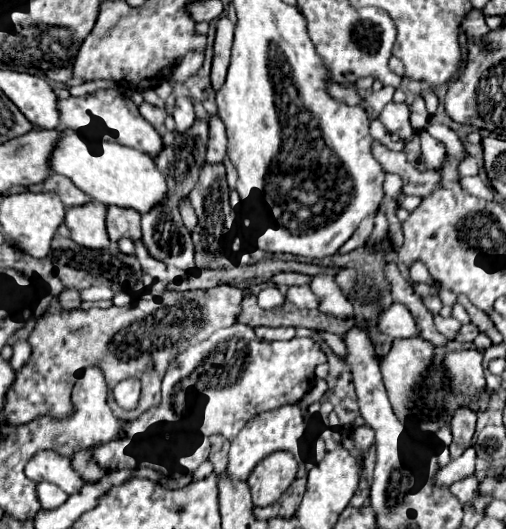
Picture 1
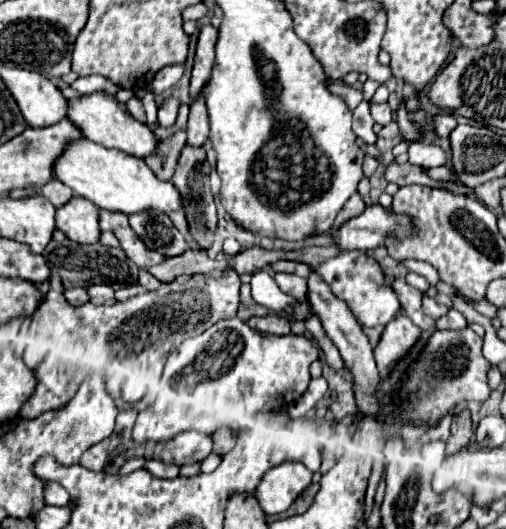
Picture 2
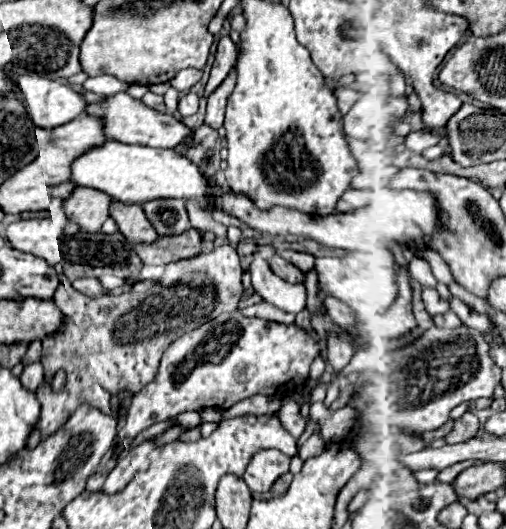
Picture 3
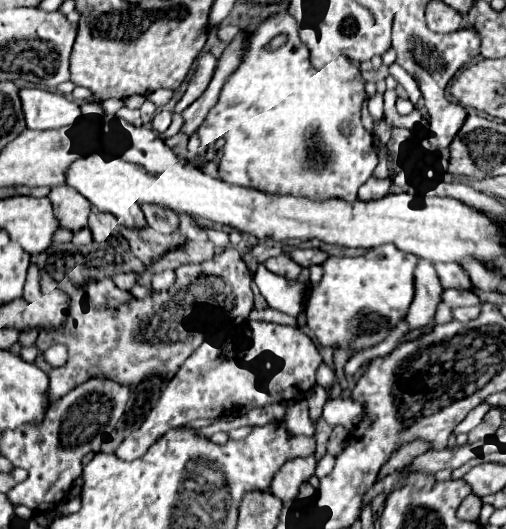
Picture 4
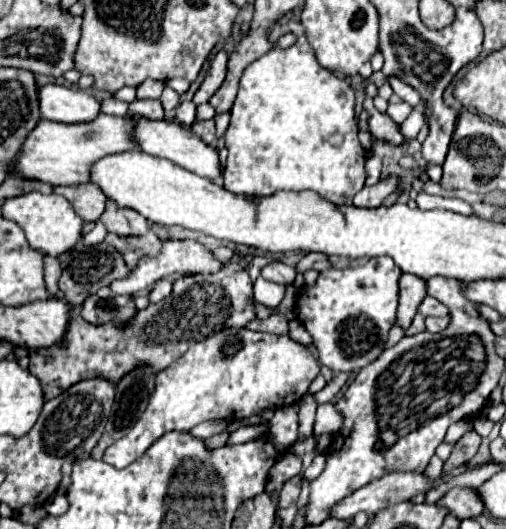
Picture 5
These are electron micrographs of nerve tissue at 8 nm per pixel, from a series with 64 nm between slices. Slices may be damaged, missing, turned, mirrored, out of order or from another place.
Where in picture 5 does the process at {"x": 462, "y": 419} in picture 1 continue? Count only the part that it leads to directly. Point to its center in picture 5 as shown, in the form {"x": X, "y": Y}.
{"x": 466, "y": 451}

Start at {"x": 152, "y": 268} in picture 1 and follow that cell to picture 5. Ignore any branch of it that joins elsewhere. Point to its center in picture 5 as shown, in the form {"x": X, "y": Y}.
{"x": 121, "y": 221}

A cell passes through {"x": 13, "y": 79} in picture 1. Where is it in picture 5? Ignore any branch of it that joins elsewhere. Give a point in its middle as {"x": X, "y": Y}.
{"x": 61, "y": 104}

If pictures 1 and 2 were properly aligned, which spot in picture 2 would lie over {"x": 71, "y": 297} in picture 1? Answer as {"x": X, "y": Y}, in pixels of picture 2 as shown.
{"x": 68, "y": 295}

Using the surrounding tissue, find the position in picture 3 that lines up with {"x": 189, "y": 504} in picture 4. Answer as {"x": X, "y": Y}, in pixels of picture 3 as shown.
{"x": 174, "y": 499}

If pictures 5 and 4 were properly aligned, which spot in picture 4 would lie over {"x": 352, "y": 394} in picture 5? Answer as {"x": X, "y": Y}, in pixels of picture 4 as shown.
{"x": 361, "y": 385}

